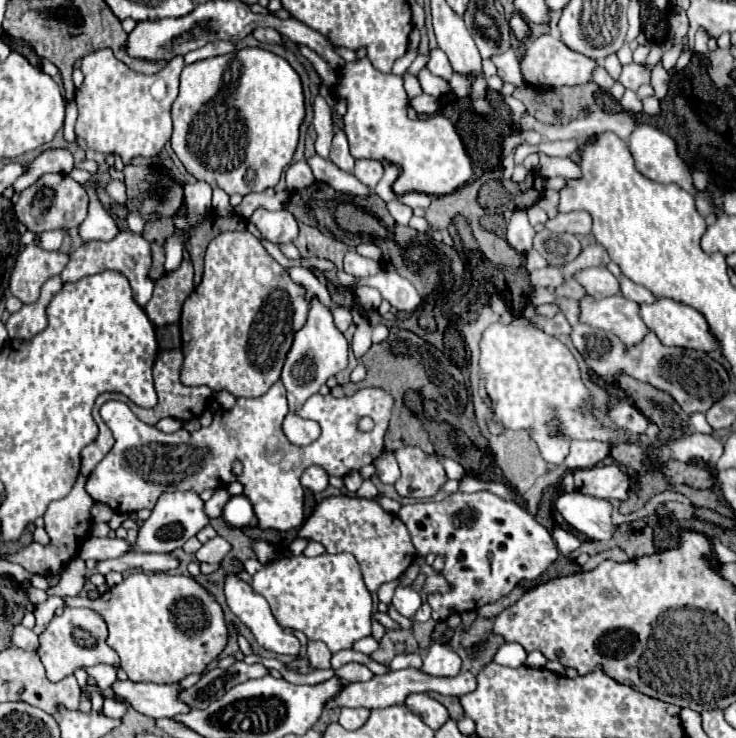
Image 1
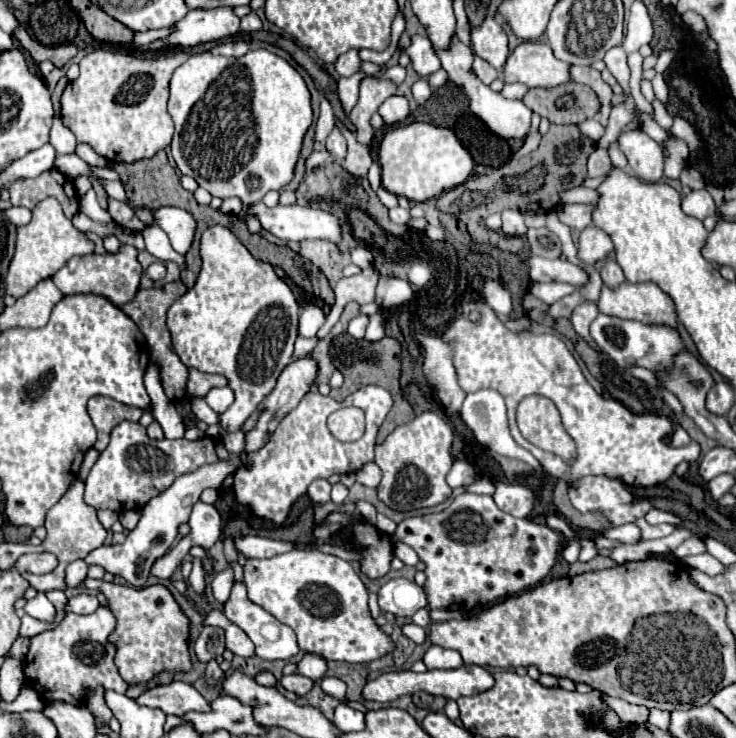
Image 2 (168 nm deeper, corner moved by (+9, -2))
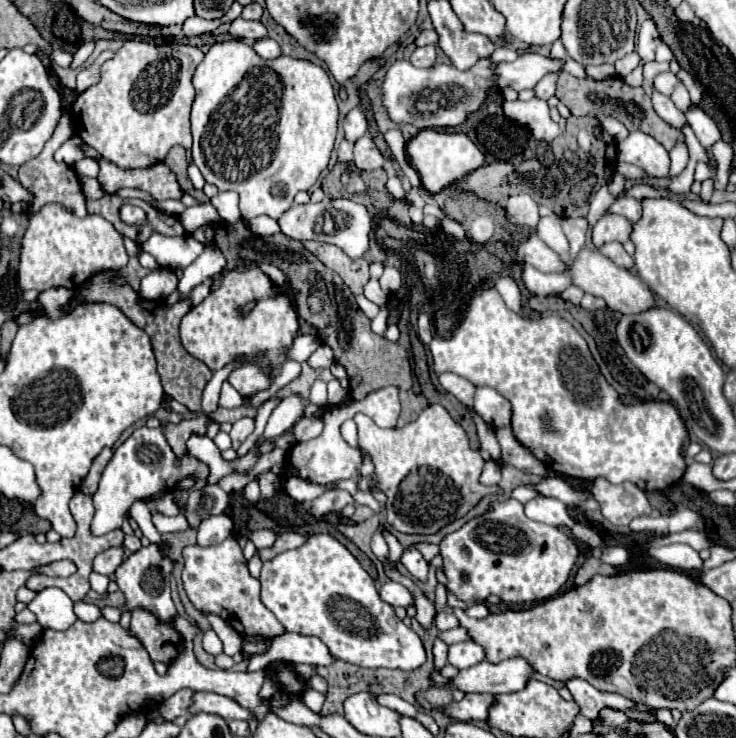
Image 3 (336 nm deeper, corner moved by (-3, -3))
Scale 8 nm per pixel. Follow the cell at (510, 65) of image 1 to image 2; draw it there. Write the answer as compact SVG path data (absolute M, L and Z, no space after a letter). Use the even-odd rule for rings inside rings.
M486 17L480 25L470 25L470 43L478 57L488 61L498 71L508 59L508 39L502 29L502 21Z

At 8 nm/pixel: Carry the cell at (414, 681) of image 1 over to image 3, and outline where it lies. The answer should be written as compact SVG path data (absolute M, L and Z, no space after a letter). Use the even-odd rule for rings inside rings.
M510 658L500 664L480 662L472 668L460 670L448 688L460 688L462 692L480 692L480 694L502 694L502 692L518 692L526 686L532 676L532 668L524 658Z

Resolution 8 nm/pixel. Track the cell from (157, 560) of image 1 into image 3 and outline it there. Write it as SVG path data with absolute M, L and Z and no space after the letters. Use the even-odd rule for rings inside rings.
M218 514L212 518L204 518L204 522L200 522L198 528L198 546L220 544L226 538L230 538L232 532L234 532L234 522L230 520L230 516Z

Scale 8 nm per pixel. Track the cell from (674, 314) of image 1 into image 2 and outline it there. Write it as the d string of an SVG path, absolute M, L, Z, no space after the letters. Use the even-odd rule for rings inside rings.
M624 281L614 289L602 285L598 311L620 319L678 325L672 299L656 283L650 281L648 283Z

